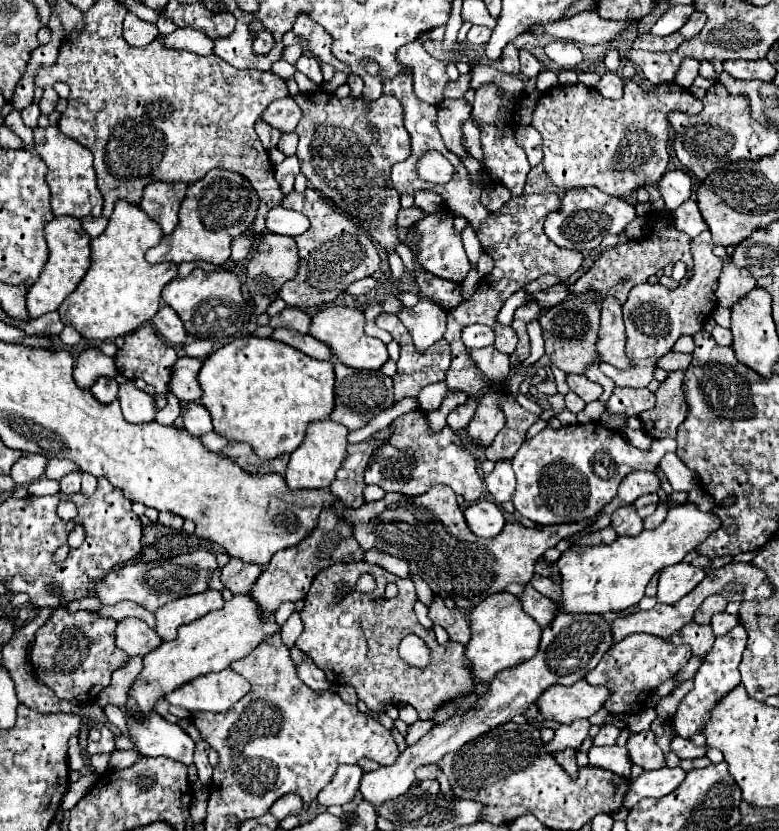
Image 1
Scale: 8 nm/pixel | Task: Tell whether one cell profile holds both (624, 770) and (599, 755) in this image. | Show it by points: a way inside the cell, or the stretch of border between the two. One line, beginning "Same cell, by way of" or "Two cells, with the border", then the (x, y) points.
Same cell, by way of (613, 758)

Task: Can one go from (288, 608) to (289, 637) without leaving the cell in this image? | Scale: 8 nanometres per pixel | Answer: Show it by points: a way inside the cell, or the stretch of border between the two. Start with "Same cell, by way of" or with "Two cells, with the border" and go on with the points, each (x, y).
Two cells, with the border (279, 627), (282, 627), (288, 621), (288, 618), (290, 618), (290, 616), (295, 612)

